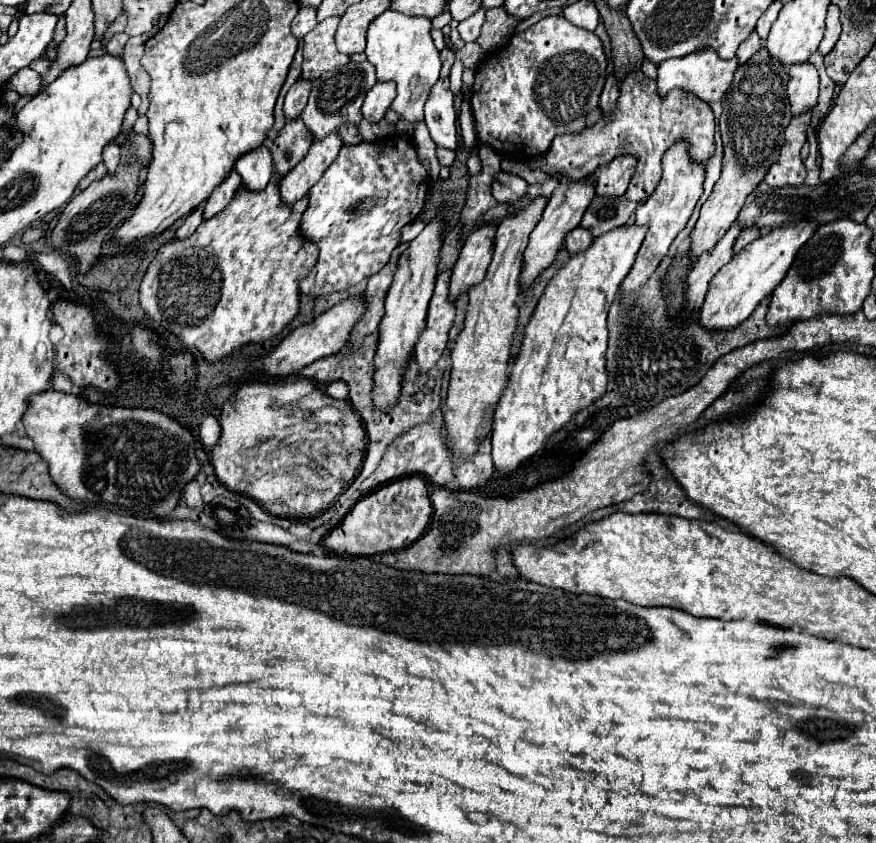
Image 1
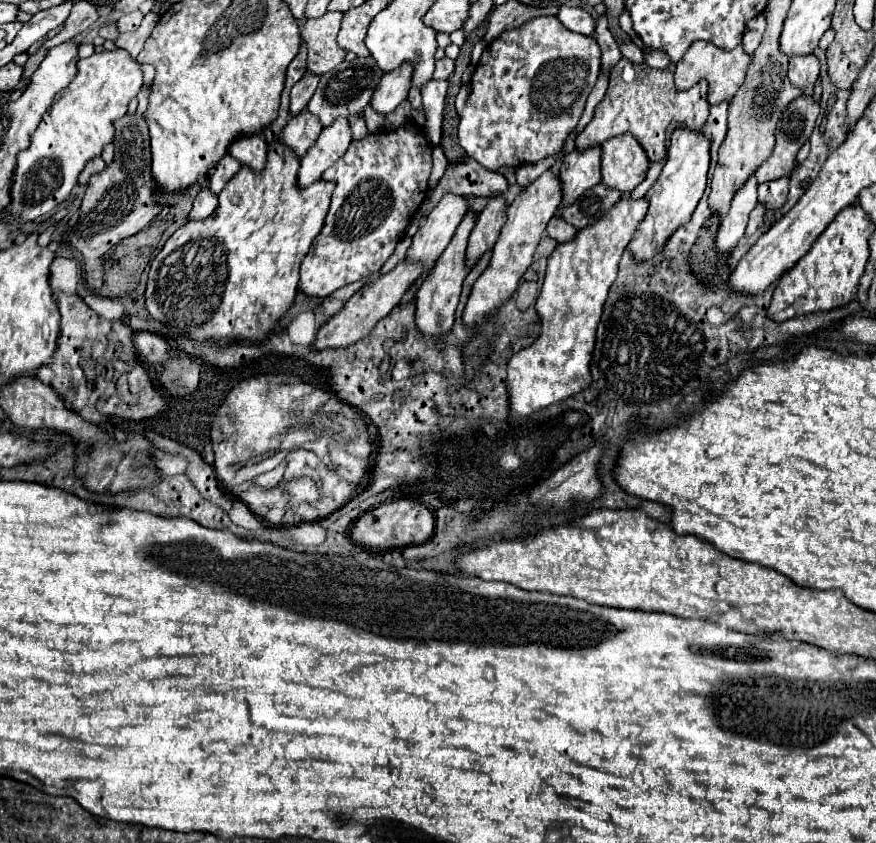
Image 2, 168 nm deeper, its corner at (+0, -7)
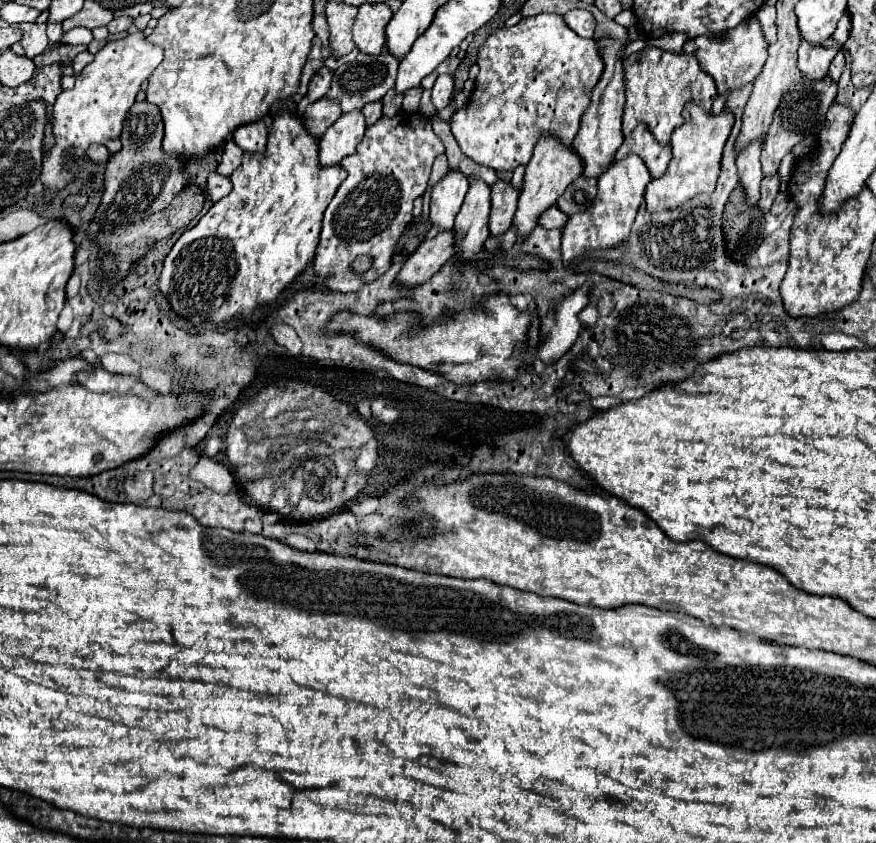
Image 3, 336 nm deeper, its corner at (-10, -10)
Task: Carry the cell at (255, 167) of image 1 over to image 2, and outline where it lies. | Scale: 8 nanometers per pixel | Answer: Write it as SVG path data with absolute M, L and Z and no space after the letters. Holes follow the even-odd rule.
M245 136L241 140L235 140L231 144L229 154L239 160L243 166L251 166L253 172L261 172L267 162L267 144L265 140L257 136Z

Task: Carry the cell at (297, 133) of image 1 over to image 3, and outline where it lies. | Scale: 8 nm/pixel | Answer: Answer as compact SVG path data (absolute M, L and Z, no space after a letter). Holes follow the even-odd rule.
M321 97L315 103L309 103L305 109L305 123L311 135L323 135L339 117L341 117L341 105L333 103L333 99Z

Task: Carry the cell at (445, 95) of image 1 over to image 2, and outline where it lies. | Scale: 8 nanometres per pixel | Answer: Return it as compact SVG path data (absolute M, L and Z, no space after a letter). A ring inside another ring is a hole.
M431 80L421 88L423 96L423 110L425 110L425 136L431 146L441 144L443 134L443 110L445 110L445 94L447 94L447 80Z

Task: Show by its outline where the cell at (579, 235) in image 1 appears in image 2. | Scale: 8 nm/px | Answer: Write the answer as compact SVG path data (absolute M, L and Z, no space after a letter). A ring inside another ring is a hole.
M555 216L555 218L547 224L547 234L549 234L553 240L557 240L559 244L563 244L565 240L575 240L577 230L575 230L571 224L567 224L563 218Z

